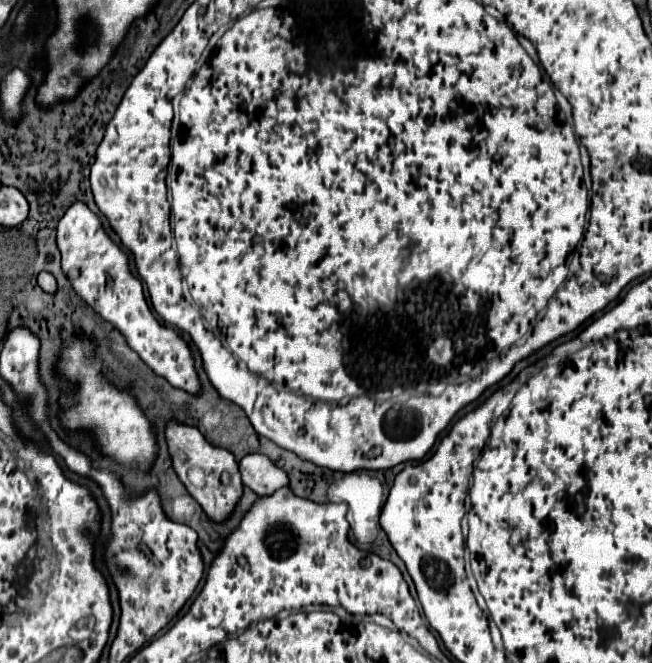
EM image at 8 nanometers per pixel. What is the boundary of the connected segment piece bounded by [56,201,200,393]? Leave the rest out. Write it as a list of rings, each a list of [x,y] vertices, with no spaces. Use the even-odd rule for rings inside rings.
[[[74,203],[68,207],[68,211],[64,213],[64,217],[58,221],[56,227],[56,241],[58,241],[58,249],[62,253],[62,271],[66,273],[66,277],[70,279],[70,285],[74,287],[76,295],[82,297],[102,319],[106,319],[108,323],[112,323],[124,337],[126,343],[142,357],[142,361],[160,377],[164,377],[170,385],[184,389],[184,391],[198,391],[200,381],[194,369],[194,361],[190,355],[190,349],[186,345],[186,341],[172,329],[172,327],[162,327],[156,317],[152,317],[152,311],[144,299],[144,291],[142,291],[142,283],[130,273],[128,267],[128,255],[106,235],[106,231],[102,229],[100,219],[88,209],[86,203]]]

